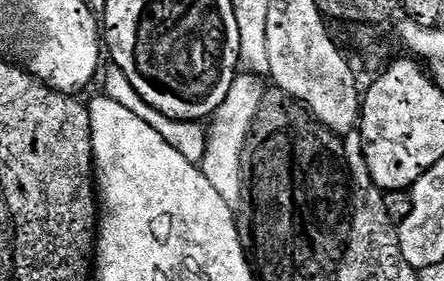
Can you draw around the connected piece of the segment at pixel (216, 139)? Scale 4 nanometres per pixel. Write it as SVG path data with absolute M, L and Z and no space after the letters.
M251 72L237 73L230 92L226 92L226 100L212 113L207 123L207 138L205 140L205 156L199 164L200 171L210 180L214 192L226 200L226 204L234 212L239 211L244 200L244 178L242 176L242 160L246 140L256 123L258 104L262 104L262 96L266 89L263 77Z

